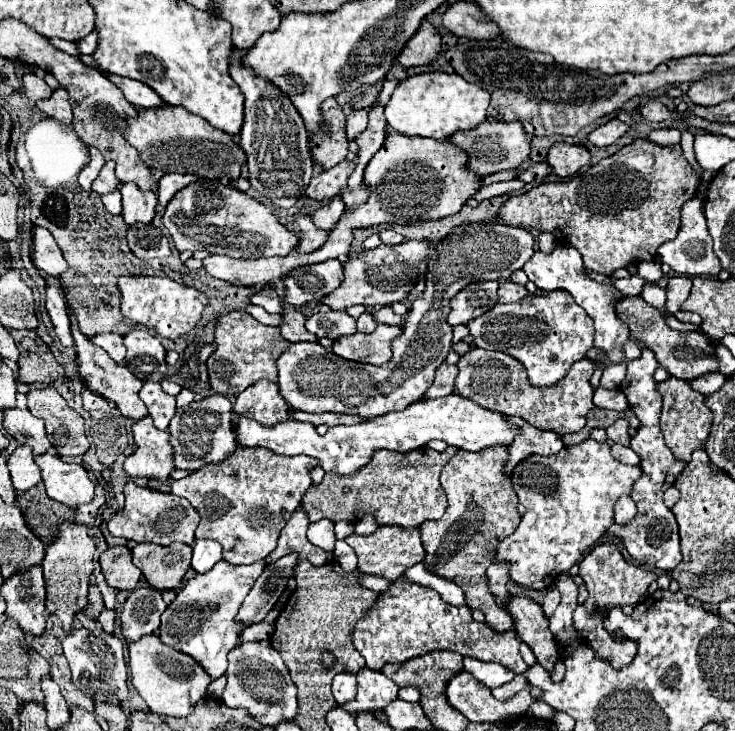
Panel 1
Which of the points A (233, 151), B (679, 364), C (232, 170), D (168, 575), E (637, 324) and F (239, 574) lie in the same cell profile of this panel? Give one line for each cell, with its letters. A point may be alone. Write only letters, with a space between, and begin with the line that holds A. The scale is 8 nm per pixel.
A C
B E
D
F

